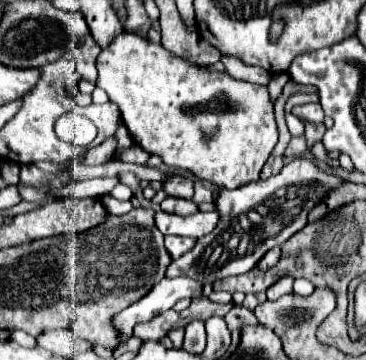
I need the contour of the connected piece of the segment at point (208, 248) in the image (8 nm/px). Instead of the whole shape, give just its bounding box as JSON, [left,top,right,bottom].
[166,158,344,282]

